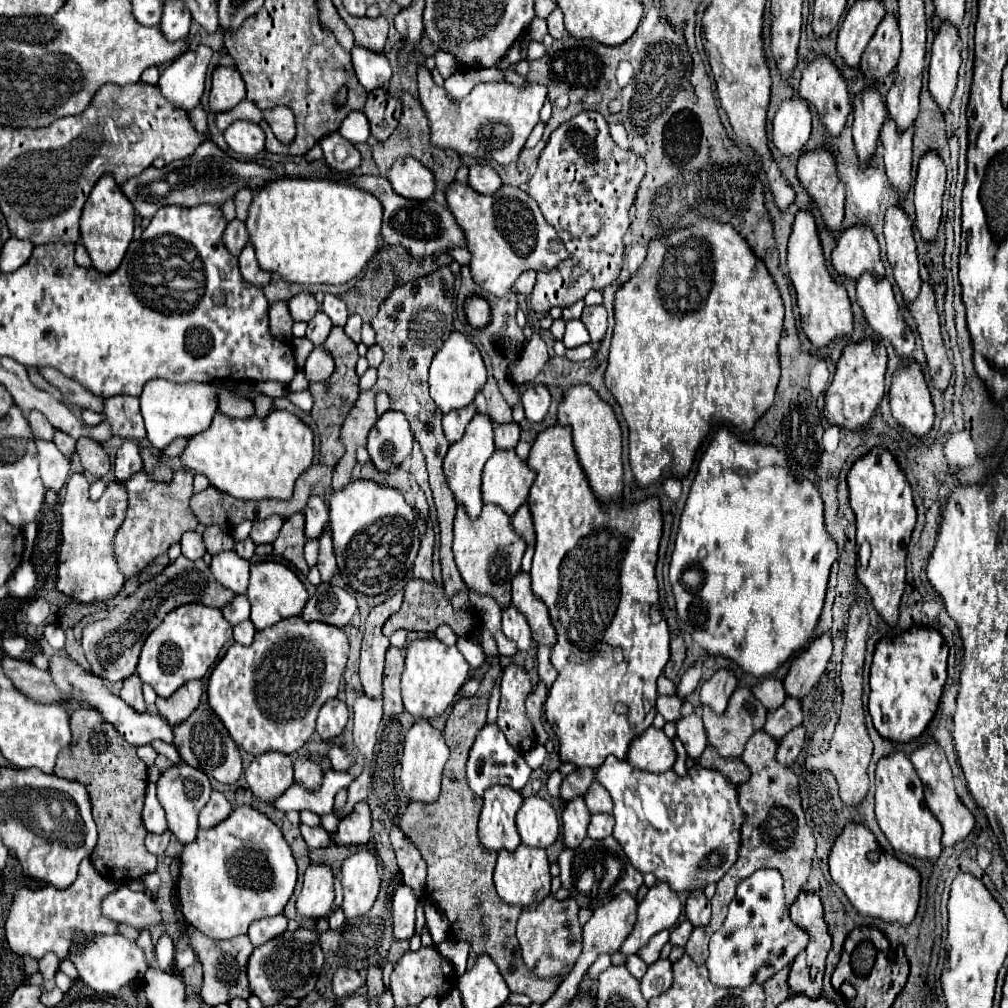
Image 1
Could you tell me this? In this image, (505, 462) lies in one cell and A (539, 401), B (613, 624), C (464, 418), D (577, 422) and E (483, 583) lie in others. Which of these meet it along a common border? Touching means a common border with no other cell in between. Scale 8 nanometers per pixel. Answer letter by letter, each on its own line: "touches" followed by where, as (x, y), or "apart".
A: apart
B: touches (534, 478)
C: apart
D: apart
E: touches (498, 507)

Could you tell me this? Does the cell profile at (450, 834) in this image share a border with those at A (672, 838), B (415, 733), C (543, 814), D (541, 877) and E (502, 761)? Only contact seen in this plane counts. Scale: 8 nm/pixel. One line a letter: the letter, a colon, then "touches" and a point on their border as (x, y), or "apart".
A: apart
B: touches (441, 775)
C: apart
D: touches (496, 888)
E: touches (465, 764)

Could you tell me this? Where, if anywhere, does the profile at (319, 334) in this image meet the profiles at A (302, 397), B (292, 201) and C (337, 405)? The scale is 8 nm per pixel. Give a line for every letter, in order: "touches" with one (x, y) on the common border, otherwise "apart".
A: apart
B: apart
C: touches (327, 335)

